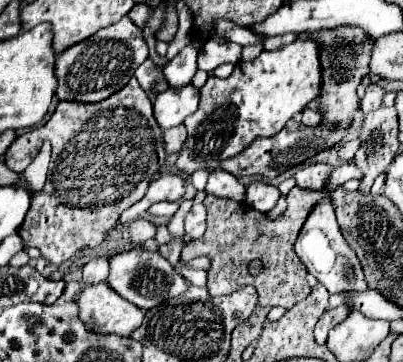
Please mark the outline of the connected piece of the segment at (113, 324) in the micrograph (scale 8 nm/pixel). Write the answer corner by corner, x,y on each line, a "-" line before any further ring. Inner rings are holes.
107,282
83,288
77,304
79,318
95,332
131,336
143,322
143,312
115,294

